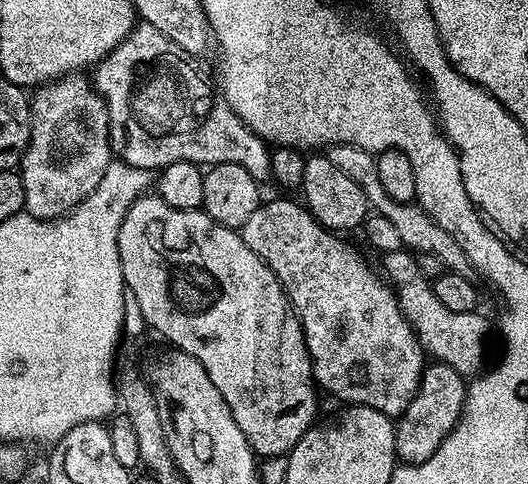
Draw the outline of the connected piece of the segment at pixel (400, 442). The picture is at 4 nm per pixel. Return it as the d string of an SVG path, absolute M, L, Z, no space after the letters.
M431 361L422 371L422 383L418 385L412 404L397 419L394 435L398 458L406 464L426 462L436 448L458 425L462 408L466 405L467 379L447 362Z

